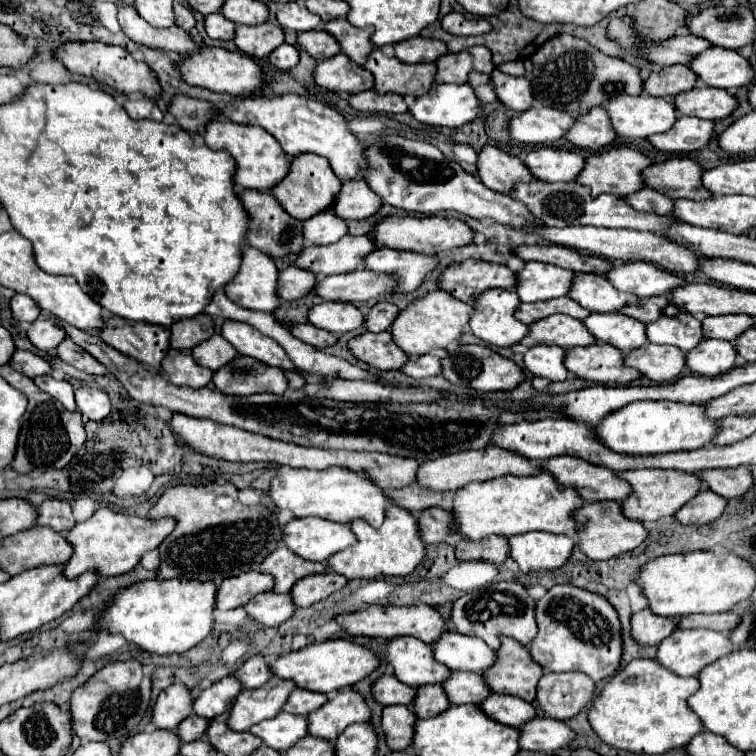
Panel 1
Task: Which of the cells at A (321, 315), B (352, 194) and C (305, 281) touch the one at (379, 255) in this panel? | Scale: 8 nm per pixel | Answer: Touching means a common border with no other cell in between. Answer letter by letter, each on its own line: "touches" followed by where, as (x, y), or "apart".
A: apart
B: apart
C: apart

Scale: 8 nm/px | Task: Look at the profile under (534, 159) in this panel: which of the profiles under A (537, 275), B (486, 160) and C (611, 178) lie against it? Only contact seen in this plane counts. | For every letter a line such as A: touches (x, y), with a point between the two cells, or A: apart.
A: apart
B: touches (528, 169)
C: touches (581, 170)

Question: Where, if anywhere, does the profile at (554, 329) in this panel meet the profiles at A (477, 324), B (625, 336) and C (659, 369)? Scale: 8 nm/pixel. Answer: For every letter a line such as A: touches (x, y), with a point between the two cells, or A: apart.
A: touches (525, 334)
B: touches (588, 331)
C: apart

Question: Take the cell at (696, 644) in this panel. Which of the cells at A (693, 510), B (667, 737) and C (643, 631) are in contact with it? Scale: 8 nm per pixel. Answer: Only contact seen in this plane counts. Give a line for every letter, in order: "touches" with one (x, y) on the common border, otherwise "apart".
A: apart
B: touches (674, 672)
C: touches (667, 636)

